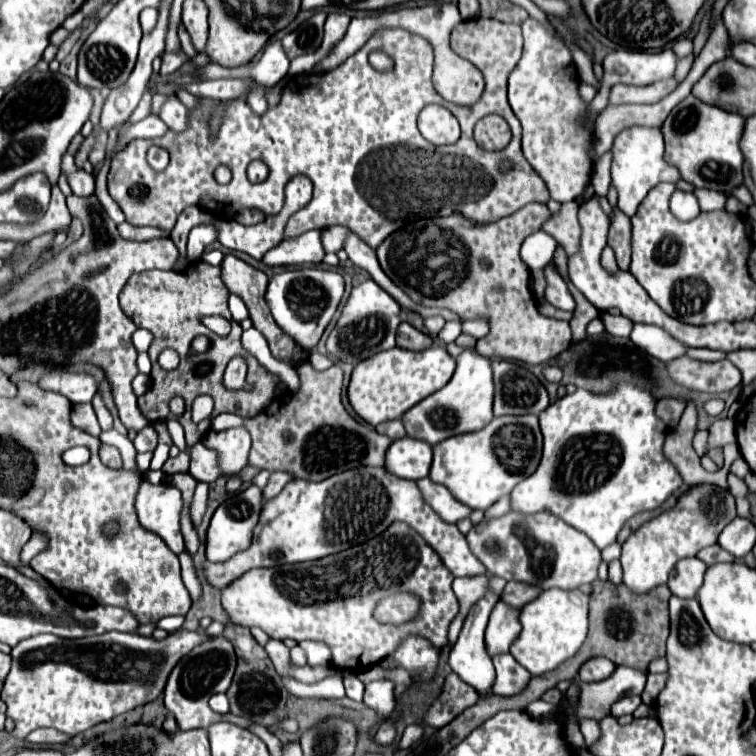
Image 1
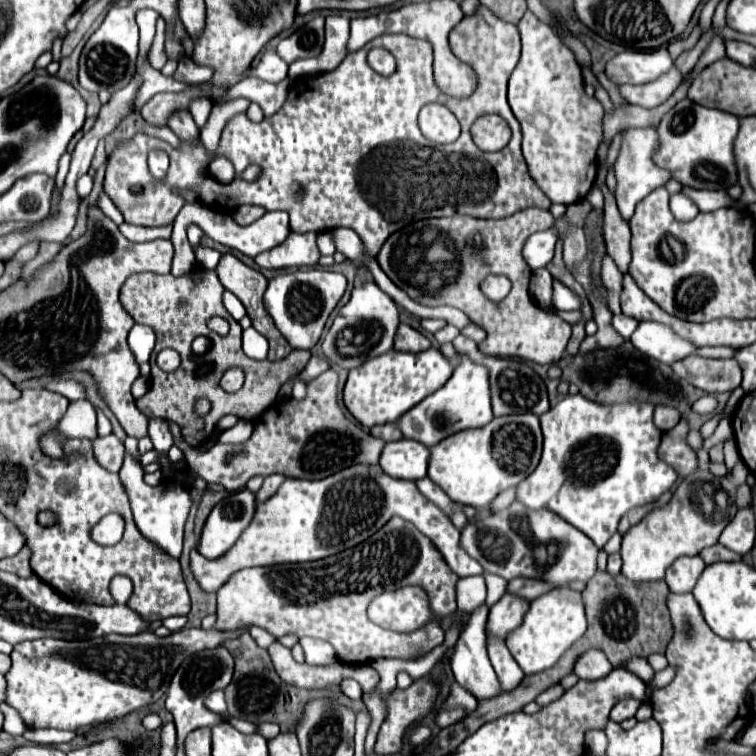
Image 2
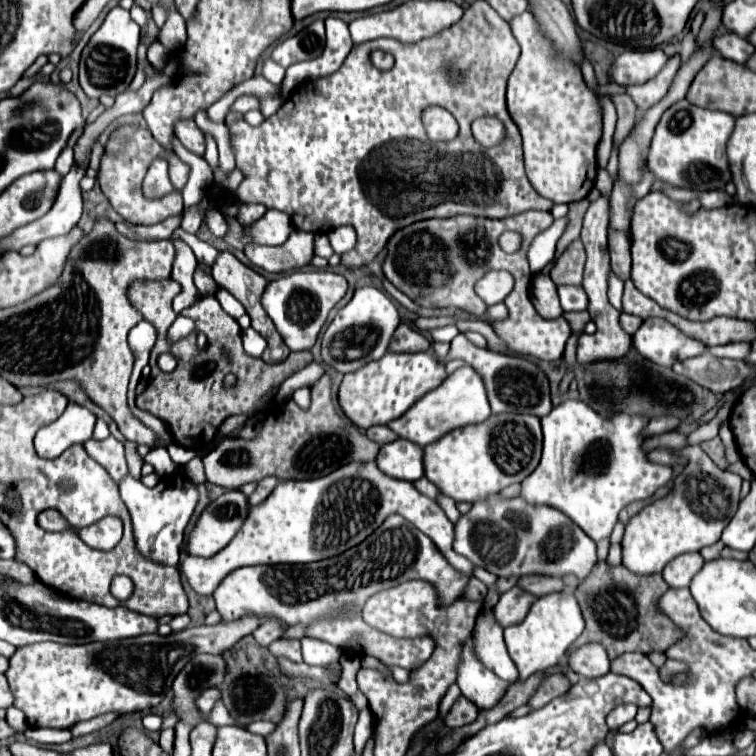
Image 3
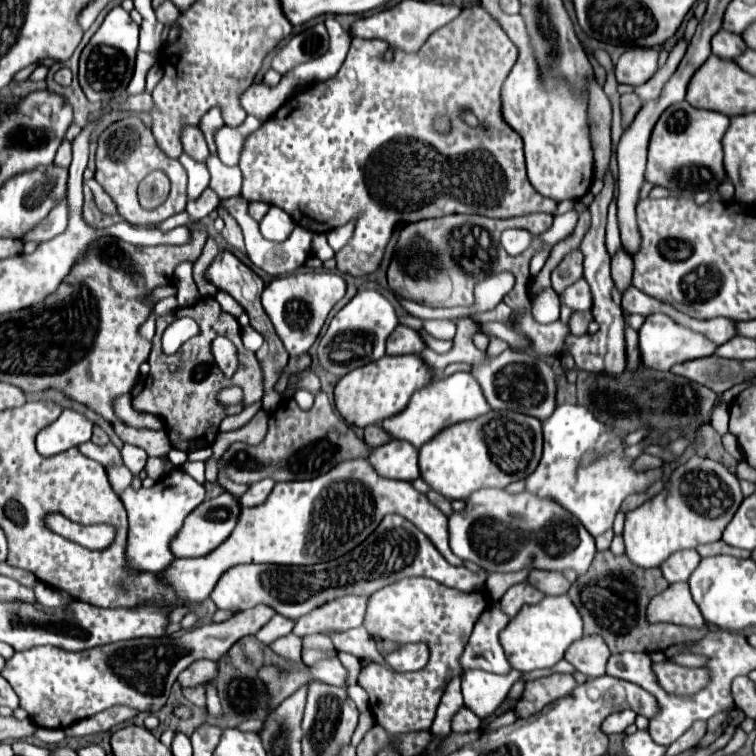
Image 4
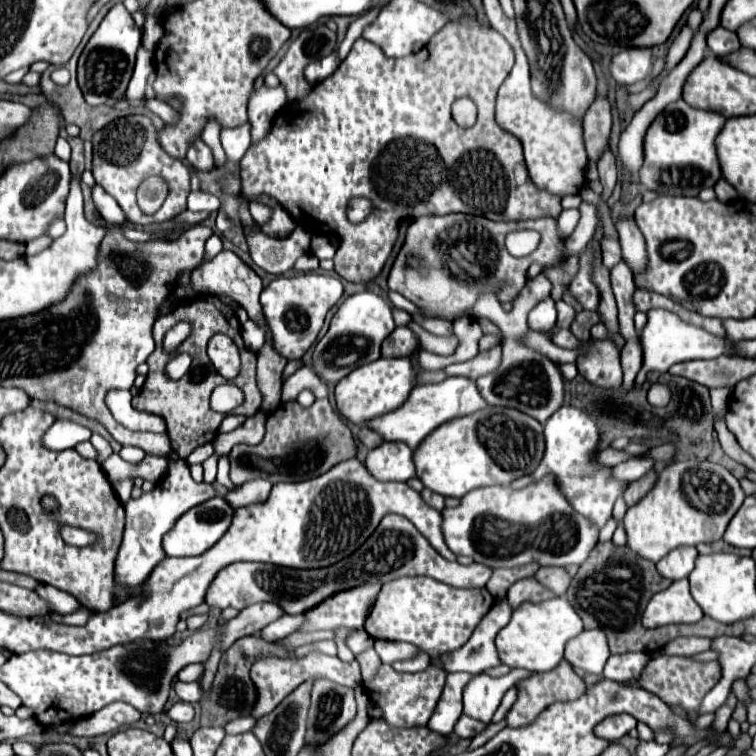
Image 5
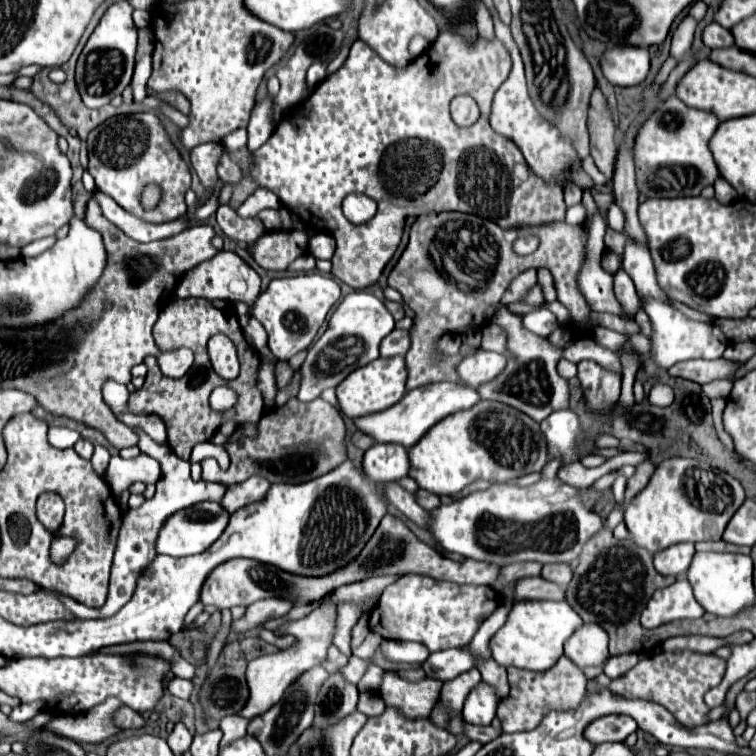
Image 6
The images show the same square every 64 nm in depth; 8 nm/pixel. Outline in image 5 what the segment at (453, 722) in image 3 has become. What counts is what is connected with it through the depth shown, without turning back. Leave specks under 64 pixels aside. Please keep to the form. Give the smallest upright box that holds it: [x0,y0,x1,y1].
[454,714,486,738]

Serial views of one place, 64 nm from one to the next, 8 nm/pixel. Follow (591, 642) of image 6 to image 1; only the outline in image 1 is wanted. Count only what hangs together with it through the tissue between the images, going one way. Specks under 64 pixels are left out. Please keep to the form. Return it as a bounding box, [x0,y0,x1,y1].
[578,658,614,682]

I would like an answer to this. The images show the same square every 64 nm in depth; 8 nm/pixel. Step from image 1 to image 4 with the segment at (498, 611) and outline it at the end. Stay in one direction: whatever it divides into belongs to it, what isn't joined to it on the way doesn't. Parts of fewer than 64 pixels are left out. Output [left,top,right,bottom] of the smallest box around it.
[500,582,546,616]

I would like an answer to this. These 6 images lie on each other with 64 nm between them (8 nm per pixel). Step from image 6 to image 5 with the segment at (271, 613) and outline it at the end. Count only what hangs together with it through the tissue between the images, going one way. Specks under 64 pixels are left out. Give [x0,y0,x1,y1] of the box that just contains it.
[222,602,284,650]

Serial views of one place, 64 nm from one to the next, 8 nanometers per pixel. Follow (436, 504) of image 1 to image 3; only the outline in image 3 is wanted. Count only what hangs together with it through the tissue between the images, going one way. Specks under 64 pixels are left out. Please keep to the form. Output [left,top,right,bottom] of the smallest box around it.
[414,478,440,500]

